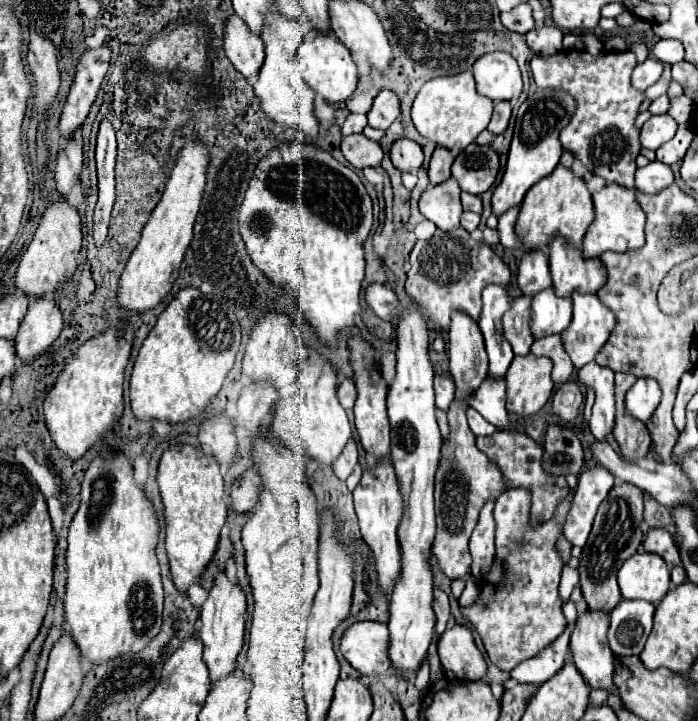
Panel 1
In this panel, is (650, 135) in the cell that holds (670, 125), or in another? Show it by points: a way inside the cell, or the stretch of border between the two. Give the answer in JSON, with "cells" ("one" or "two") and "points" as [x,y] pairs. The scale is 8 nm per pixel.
{"cells":"one","points":[[660,134]]}

